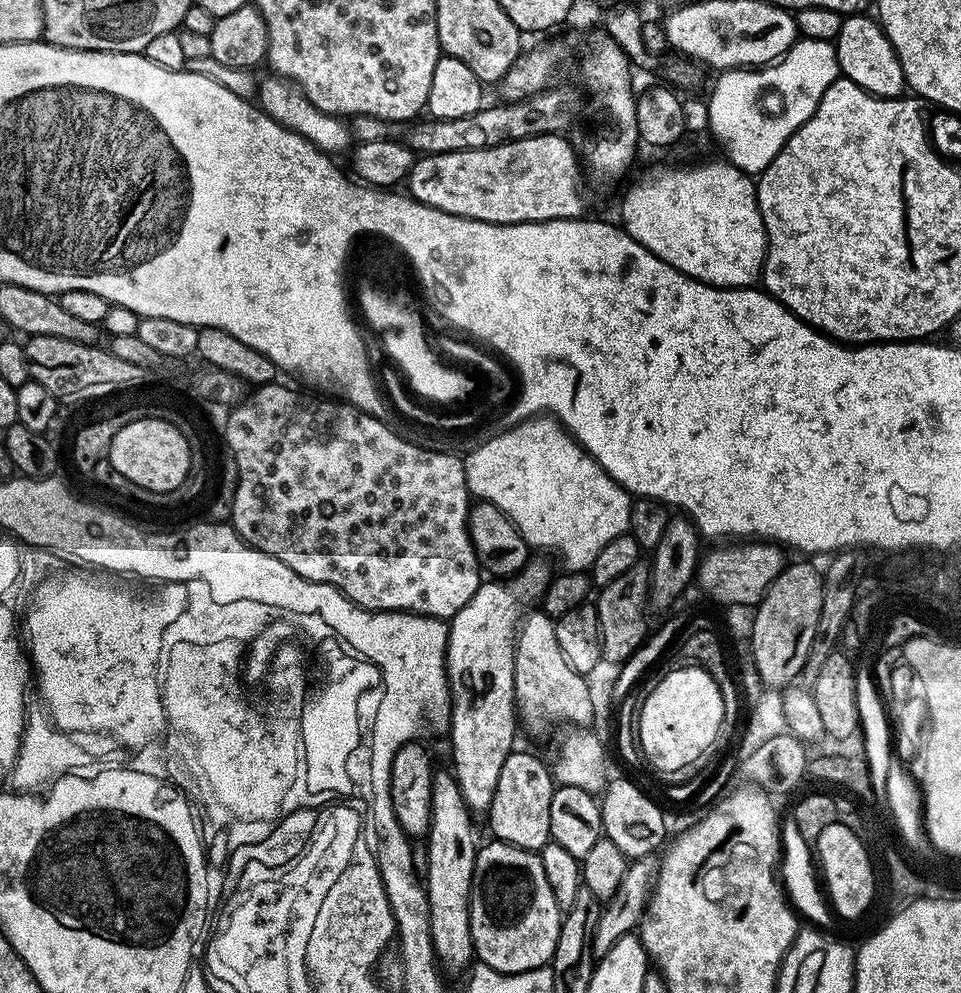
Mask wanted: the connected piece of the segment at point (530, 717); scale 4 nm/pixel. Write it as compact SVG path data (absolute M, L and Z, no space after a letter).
M532 610L520 621L514 654L514 686L519 719L532 732L540 732L551 724L566 726L591 725L594 709L590 704L585 677L566 662L562 646L558 646L556 621L542 610Z

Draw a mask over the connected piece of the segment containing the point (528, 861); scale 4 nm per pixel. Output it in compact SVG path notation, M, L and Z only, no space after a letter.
M493 839L491 843L477 851L472 879L470 926L475 955L479 963L510 974L551 965L552 955L558 946L562 910L558 902L554 902L554 890L550 890L550 882L546 882L546 870L542 870L540 857L513 844L503 844L501 840Z

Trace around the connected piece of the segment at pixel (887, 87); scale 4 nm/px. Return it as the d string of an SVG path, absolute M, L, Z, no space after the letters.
M868 14L845 15L834 45L843 79L854 82L871 96L883 96L885 100L895 100L905 95L904 71L898 62L898 54L873 17L871 20Z

